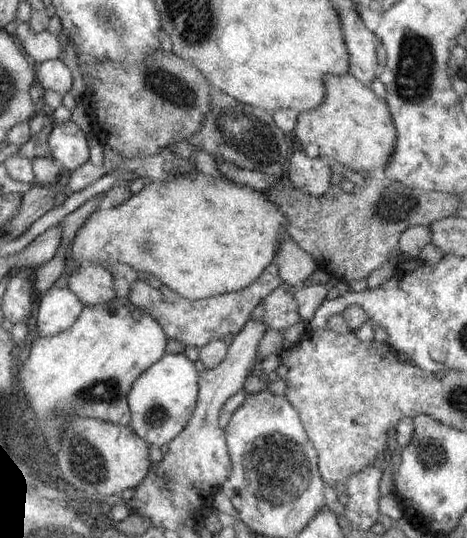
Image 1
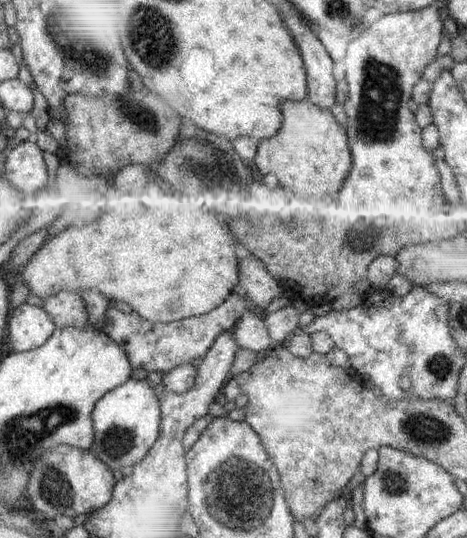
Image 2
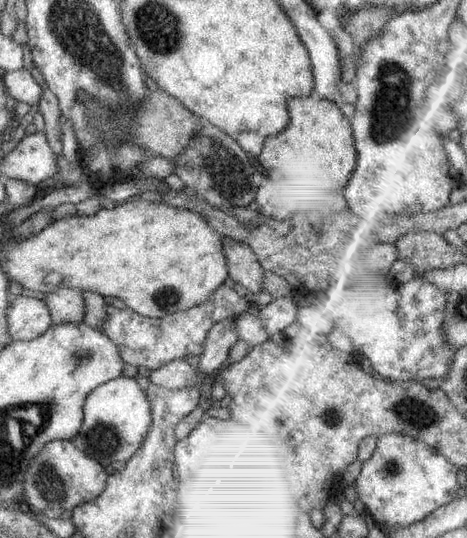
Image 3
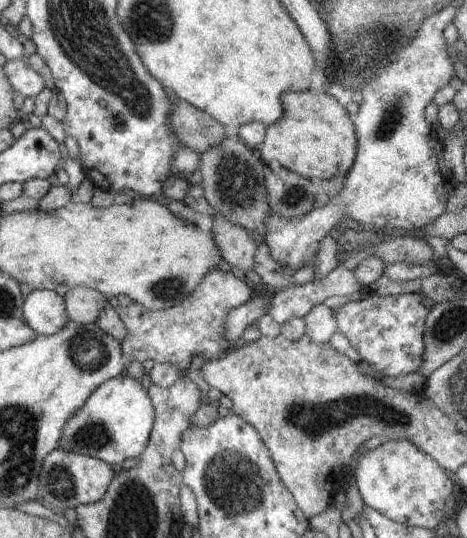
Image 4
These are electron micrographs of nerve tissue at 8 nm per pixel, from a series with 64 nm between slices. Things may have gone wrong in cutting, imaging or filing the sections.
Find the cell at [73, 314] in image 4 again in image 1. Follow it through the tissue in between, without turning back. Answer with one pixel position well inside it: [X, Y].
[94, 287]

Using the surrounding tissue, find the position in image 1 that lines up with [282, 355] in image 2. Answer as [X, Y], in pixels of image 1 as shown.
[315, 329]

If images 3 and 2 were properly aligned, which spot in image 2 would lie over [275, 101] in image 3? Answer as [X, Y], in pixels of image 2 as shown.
[267, 106]

